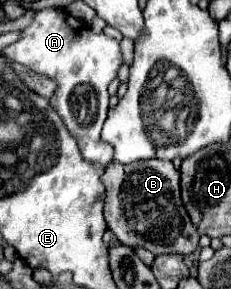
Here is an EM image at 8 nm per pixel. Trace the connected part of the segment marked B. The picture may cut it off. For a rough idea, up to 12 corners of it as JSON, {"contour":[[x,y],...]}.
{"contour":[[171,161],[107,165],[105,221],[127,247],[183,257],[201,233]]}

